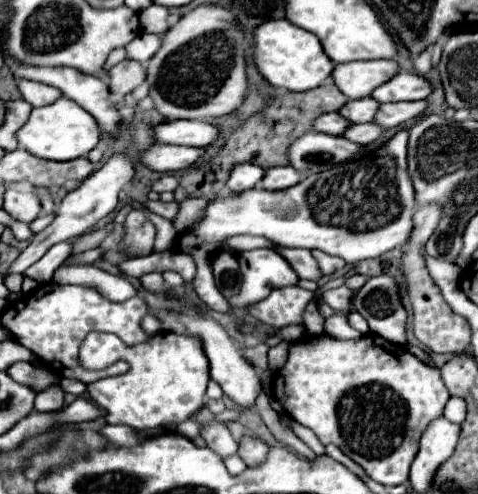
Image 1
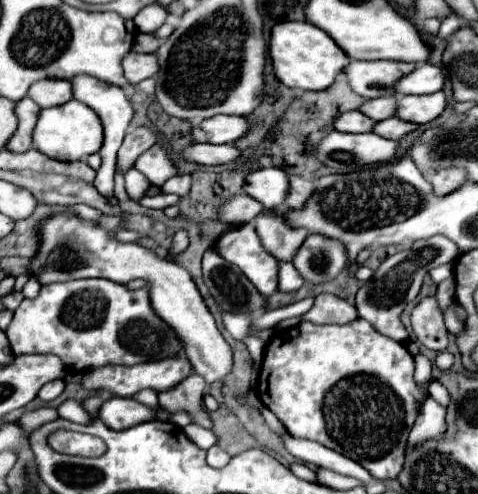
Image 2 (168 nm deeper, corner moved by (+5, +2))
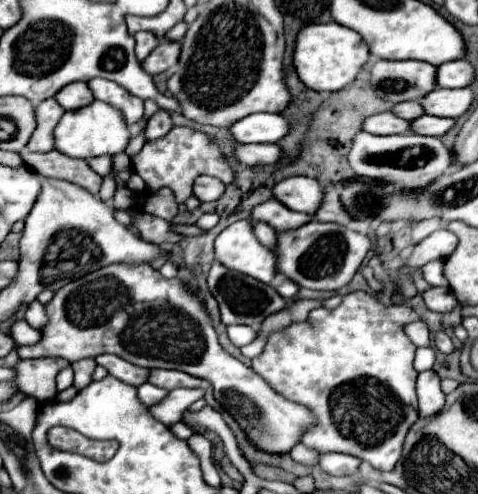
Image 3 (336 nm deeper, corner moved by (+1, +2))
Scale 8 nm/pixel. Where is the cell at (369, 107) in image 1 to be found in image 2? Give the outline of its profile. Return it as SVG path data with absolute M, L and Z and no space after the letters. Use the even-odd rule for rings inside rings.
M388 95L388 97L376 97L376 99L364 101L358 111L370 117L372 121L382 121L382 119L392 117L394 109L396 109L396 97Z

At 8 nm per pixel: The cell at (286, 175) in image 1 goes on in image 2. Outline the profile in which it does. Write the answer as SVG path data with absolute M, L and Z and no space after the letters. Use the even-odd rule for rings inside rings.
M290 175L290 187L288 195L284 199L286 207L300 207L308 199L308 193L312 193L312 183L308 179L302 179L298 175Z

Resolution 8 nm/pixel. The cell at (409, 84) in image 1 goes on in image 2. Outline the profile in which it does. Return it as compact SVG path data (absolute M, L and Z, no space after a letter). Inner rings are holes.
M422 63L416 65L412 73L396 81L396 85L392 87L392 95L426 95L440 91L442 85L444 85L442 67Z

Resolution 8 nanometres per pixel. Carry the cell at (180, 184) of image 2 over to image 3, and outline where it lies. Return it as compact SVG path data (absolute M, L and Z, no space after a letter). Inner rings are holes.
M198 177L194 185L194 195L204 203L204 201L216 201L224 195L226 185L216 179L216 177Z

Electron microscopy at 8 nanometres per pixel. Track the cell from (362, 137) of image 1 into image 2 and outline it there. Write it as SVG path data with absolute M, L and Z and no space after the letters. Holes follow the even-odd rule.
M390 117L390 119L384 119L384 121L378 121L374 127L372 127L372 133L384 137L384 139L400 139L402 135L414 131L418 125L412 125L412 123L404 123L400 121L398 117Z

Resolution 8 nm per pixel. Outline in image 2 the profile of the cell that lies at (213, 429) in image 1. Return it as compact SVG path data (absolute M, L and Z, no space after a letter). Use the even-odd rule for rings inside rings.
M190 375L188 379L184 379L174 391L168 393L160 393L160 405L168 411L168 413L188 413L192 417L194 425L200 425L204 429L212 429L212 419L210 415L202 409L202 397L204 397L204 379L200 375Z

